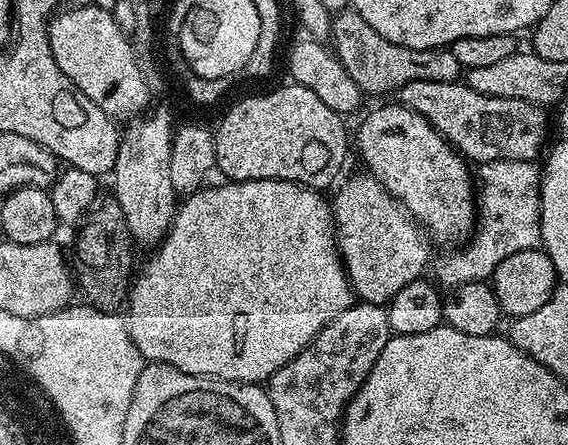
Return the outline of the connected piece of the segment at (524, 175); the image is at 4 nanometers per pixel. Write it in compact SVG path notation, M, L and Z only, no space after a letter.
M495 159L491 163L477 165L475 169L475 200L477 203L477 219L475 228L468 241L460 247L450 248L437 261L438 286L452 287L471 283L472 281L489 281L493 272L515 252L536 249L541 243L541 169L532 161L516 161L515 159Z

